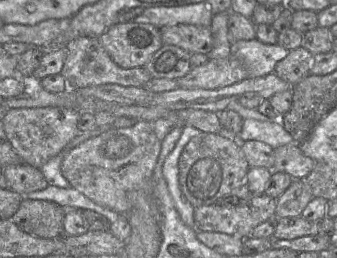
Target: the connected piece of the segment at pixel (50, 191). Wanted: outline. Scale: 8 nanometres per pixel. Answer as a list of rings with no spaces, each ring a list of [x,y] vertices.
[[[48,185],[47,188],[22,195],[22,199],[44,200],[55,202],[67,209],[91,210],[103,215],[110,223],[115,222],[119,218],[126,218],[125,214],[118,214],[112,210],[107,210],[96,204],[94,201],[80,193],[79,191],[69,187],[61,188]]]

